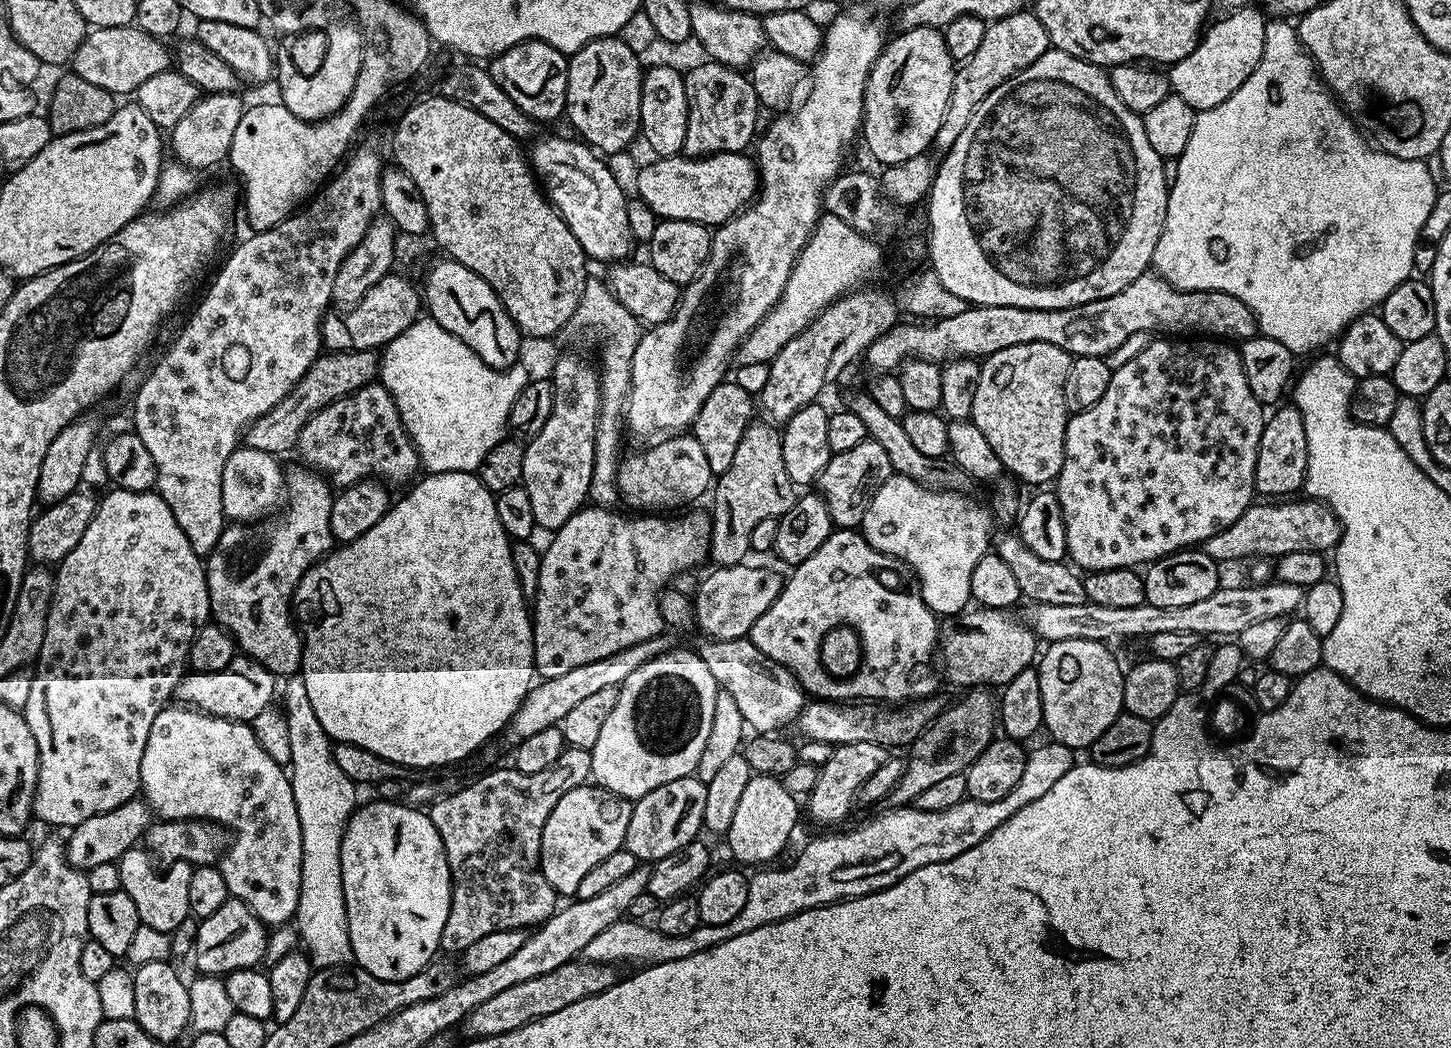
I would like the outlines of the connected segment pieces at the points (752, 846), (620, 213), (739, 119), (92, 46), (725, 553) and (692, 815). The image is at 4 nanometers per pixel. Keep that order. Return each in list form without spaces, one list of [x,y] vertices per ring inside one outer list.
[[[753,774],[735,807],[733,822],[726,833],[733,858],[740,864],[756,864],[752,866],[764,866],[772,862],[767,860],[774,859],[787,846],[796,828],[796,819],[800,816],[796,804],[797,797],[786,790],[780,778]]]
[[[560,136],[537,139],[530,148],[530,167],[552,207],[578,238],[585,257],[607,262],[624,262],[634,247],[630,222],[626,219],[629,197],[616,176],[603,164],[601,157],[579,139],[563,140]]]
[[[702,62],[684,76],[688,116],[683,155],[699,158],[720,152],[744,152],[757,135],[756,119],[761,112],[752,81],[745,73],[722,63]]]
[[[135,26],[92,28],[72,55],[70,68],[78,78],[86,78],[86,82],[124,98],[127,92],[128,95],[134,94],[138,86],[154,78],[154,74],[162,74],[173,67],[174,56],[168,46],[157,36],[146,34]]]
[[[767,422],[749,424],[742,434],[742,442],[738,442],[738,450],[734,450],[730,470],[719,473],[714,484],[716,497],[710,507],[712,545],[708,555],[713,565],[733,568],[735,564],[745,563],[752,552],[750,534],[754,534],[754,526],[766,518],[782,517],[794,506],[798,486],[786,474],[780,437],[781,433]]]
[[[693,774],[666,782],[666,786],[658,786],[658,790],[650,790],[650,794],[641,796],[632,804],[624,847],[636,856],[637,861],[655,862],[666,858],[666,854],[674,854],[674,850],[686,846],[686,842],[697,839],[704,828],[706,792],[705,781]]]

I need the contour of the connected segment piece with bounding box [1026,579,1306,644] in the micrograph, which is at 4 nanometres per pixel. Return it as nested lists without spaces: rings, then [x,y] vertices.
[[[1273,579],[1266,584],[1245,583],[1245,588],[1217,588],[1210,598],[1202,598],[1191,606],[1154,606],[1147,602],[1138,606],[1098,606],[1085,602],[1078,606],[1050,606],[1049,604],[1029,603],[1027,623],[1037,641],[1057,644],[1063,640],[1098,640],[1113,642],[1127,636],[1147,638],[1162,634],[1166,630],[1190,630],[1202,638],[1236,638],[1246,626],[1262,622],[1265,618],[1288,618],[1301,611],[1305,589],[1290,586],[1288,582]]]

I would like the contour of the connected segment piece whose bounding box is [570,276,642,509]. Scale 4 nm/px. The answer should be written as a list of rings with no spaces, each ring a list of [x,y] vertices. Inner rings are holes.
[[[587,277],[583,294],[571,318],[571,325],[596,334],[606,334],[606,346],[600,361],[600,408],[596,419],[594,436],[594,467],[590,478],[588,500],[593,507],[615,509],[620,503],[620,492],[616,489],[617,470],[622,459],[620,444],[622,417],[627,405],[629,388],[632,385],[632,362],[637,342],[640,341],[642,328],[635,316],[618,302],[607,283],[600,277]],[[620,417],[620,418],[619,418]],[[620,428],[621,430],[620,430]]]

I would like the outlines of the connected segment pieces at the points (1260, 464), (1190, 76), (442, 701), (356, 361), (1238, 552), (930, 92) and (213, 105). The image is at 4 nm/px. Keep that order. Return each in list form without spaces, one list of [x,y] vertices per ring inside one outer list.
[[[1280,406],[1267,417],[1258,446],[1258,458],[1254,470],[1256,492],[1264,498],[1288,498],[1305,487],[1308,479],[1308,447],[1306,426],[1302,414],[1295,406]]]
[[[1246,4],[1233,9],[1216,24],[1211,23],[1190,55],[1169,67],[1166,75],[1171,91],[1196,112],[1213,109],[1224,102],[1261,61],[1267,24],[1265,13],[1261,12]]]
[[[434,472],[425,475],[425,477],[425,480],[417,479],[415,483],[407,489],[409,492],[406,493],[397,504],[395,501],[395,503],[389,507],[388,511],[384,513],[384,516],[378,518],[378,522],[374,522],[374,526],[370,526],[370,530],[366,530],[366,534],[354,538],[348,544],[340,544],[339,547],[337,547],[337,552],[335,552],[335,550],[329,551],[323,559],[313,564],[311,568],[306,569],[303,578],[296,584],[296,591],[292,594],[292,603],[290,605],[291,611],[294,613],[295,623],[302,633],[299,675],[304,678],[306,695],[310,697],[310,706],[314,706],[314,714],[318,714],[318,722],[322,722],[322,730],[326,730],[326,734],[332,737],[333,741],[341,744],[362,746],[366,750],[378,754],[378,758],[386,758],[390,762],[399,764],[401,769],[404,770],[408,770],[408,768],[440,768],[443,764],[456,764],[459,760],[466,759],[471,752],[478,751],[495,732],[503,733],[505,731],[508,721],[512,719],[512,716],[518,710],[518,706],[524,700],[524,695],[527,694],[529,688],[531,688],[534,683],[534,665],[532,662],[534,658],[534,646],[532,645],[532,617],[530,615],[529,605],[524,605],[524,603],[526,603],[526,597],[524,592],[520,589],[518,574],[514,570],[510,537],[502,530],[502,522],[498,522],[495,495],[480,481],[479,475],[471,472]]]
[[[333,352],[317,356],[304,376],[292,387],[280,402],[265,416],[248,425],[242,433],[243,447],[281,454],[287,448],[295,449],[302,426],[313,412],[324,408],[340,396],[348,396],[354,390],[373,383],[378,376],[378,356],[370,352]]]
[[[1288,498],[1283,502],[1253,502],[1242,514],[1218,534],[1206,538],[1202,550],[1217,562],[1249,558],[1279,558],[1294,550],[1331,553],[1340,541],[1340,520],[1321,500]]]
[[[910,28],[885,43],[880,57],[868,75],[864,91],[864,114],[862,117],[862,140],[868,152],[880,166],[905,162],[915,155],[927,153],[933,147],[933,140],[944,122],[946,106],[950,102],[954,61],[950,50],[946,50],[944,33],[938,28]]]
[[[213,92],[204,94],[178,122],[170,129],[170,152],[179,163],[187,168],[201,170],[200,168],[212,168],[215,164],[224,164],[228,159],[230,142],[234,142],[234,130],[242,114],[246,111],[246,104],[239,100],[239,95],[231,92]]]

